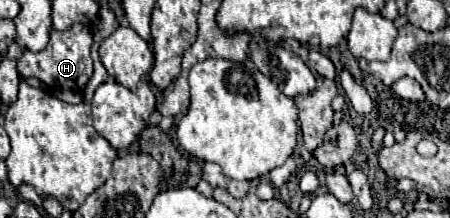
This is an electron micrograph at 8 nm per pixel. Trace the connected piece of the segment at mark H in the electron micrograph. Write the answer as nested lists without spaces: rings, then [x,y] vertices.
[[[74,23],[68,31],[52,31],[50,41],[44,51],[22,51],[22,57],[16,61],[17,70],[21,77],[38,77],[50,91],[58,89],[70,89],[70,91],[84,91],[92,77],[92,29],[84,23]]]

